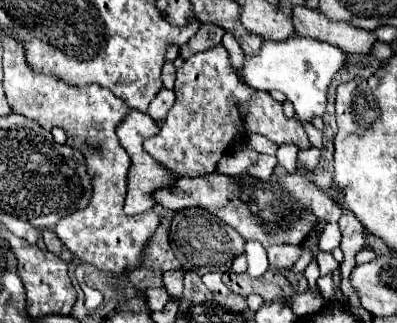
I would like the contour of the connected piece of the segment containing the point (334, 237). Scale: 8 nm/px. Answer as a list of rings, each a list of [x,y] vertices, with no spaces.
[[[326,224],[324,230],[322,230],[318,248],[320,250],[326,250],[326,252],[332,252],[338,246],[340,246],[340,230],[338,230],[338,224]]]

